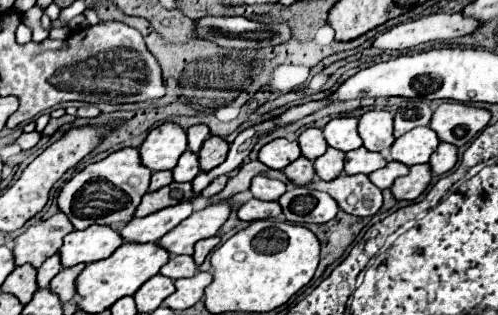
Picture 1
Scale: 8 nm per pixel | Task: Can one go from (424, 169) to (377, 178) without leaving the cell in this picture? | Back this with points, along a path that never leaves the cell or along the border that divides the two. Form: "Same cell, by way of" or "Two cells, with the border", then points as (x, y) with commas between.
Two cells, with the border (390, 188), (398, 178), (401, 178), (402, 176), (406, 176), (406, 174), (408, 174), (409, 167)

